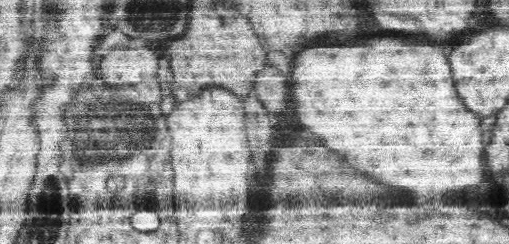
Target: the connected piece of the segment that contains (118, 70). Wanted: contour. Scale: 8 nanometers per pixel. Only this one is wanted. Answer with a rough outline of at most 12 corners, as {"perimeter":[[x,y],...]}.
{"perimeter":[[115,47],[101,61],[107,85],[161,82],[153,49]]}

